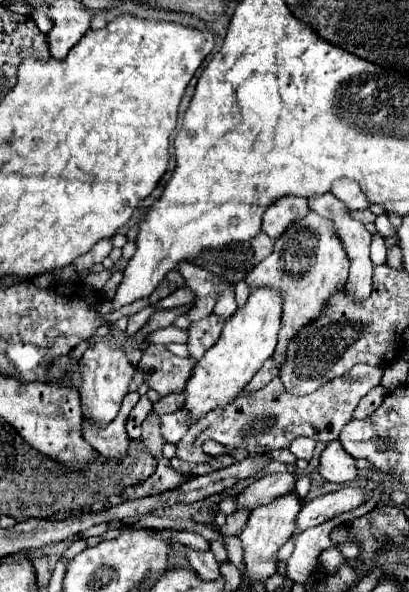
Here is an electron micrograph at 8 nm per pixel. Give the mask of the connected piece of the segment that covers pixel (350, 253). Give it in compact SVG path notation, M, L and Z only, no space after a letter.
M330 193L326 195L320 195L320 197L312 197L308 199L308 205L314 213L318 215L324 215L326 219L332 221L334 225L334 233L338 235L338 239L342 241L342 247L346 251L346 257L350 261L350 275L348 275L348 295L354 299L354 301L364 301L366 297L370 297L372 293L372 261L370 261L370 243L372 243L372 235L368 233L368 229L364 227L364 223L356 221L352 215L350 215L350 209L336 197L332 197Z

